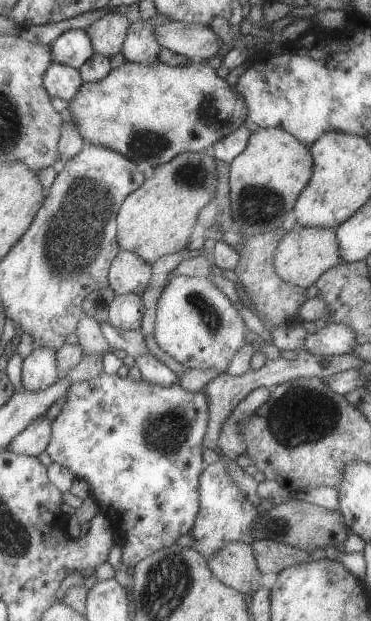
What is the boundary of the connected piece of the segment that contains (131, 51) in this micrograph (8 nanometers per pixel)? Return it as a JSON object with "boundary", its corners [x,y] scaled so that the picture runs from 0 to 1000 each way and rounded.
{"boundary":[[[380,32],[350,39],[326,85],[353,101],[423,101],[431,77],[415,45]]]}

